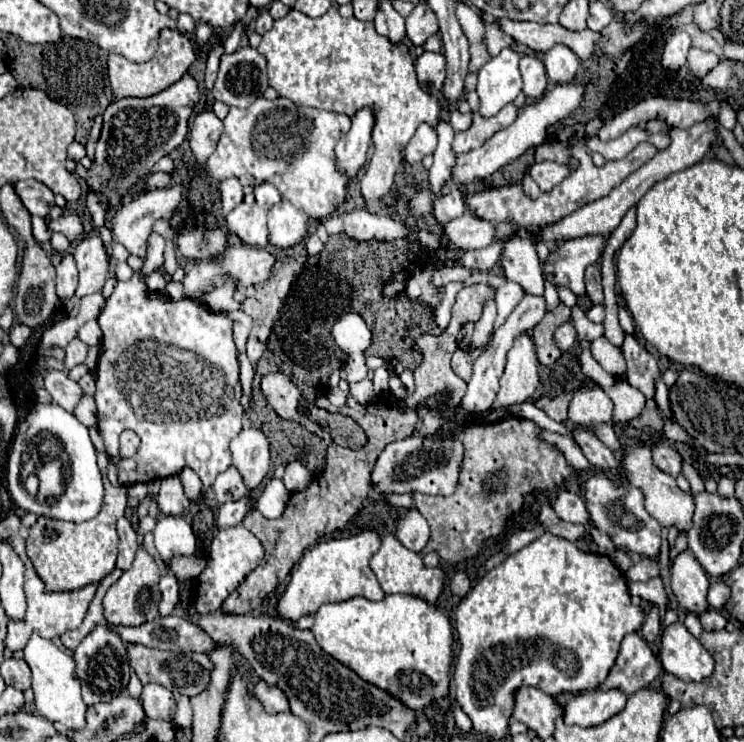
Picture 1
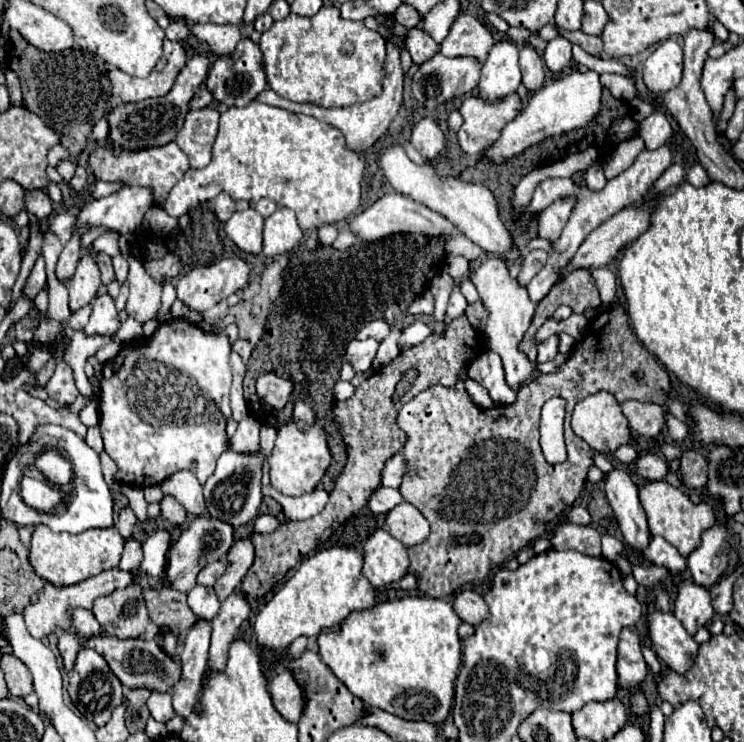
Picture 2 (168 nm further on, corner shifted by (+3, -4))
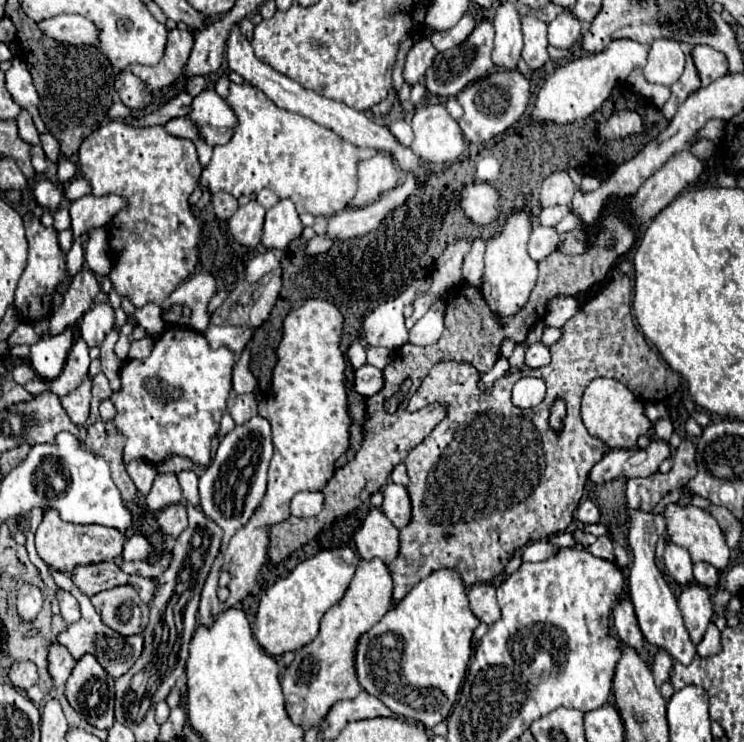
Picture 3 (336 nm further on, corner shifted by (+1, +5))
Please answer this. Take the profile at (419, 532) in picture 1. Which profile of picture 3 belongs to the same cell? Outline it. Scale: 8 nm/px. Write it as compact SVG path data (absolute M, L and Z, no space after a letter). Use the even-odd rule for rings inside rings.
M389 482L383 488L381 510L393 522L393 526L401 530L411 520L411 500L407 494L407 488L395 482Z

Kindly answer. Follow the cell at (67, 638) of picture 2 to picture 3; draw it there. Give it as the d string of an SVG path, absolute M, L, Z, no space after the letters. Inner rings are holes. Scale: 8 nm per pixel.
M53 644L49 648L47 662L49 662L49 674L53 678L53 688L63 688L75 666L75 660L71 658L69 650L61 644Z

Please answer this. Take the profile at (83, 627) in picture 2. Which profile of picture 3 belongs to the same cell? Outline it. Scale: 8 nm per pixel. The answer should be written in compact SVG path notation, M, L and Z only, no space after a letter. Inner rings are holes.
M57 588L55 598L57 598L59 606L61 606L61 616L63 616L63 620L65 620L67 624L77 622L77 620L79 620L79 604L77 604L77 600L75 600L69 592L65 592L65 590L61 590L61 588Z

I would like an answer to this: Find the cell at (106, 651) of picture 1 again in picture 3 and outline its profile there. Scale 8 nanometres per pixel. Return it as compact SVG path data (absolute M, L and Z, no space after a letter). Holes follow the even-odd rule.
M85 654L75 664L65 686L65 696L73 710L91 726L113 726L113 678L91 654Z

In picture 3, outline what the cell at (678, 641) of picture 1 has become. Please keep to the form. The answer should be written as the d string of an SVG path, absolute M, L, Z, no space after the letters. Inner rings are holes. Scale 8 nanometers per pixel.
M627 510L627 516L629 516L629 522L627 522L629 544L633 550L633 564L629 568L629 594L631 594L631 602L635 606L639 628L649 644L667 650L675 658L675 662L681 662L687 666L697 656L697 652L685 630L683 616L677 608L677 598L675 598L673 590L669 588L667 580L663 578L661 570L655 564L655 542L661 534L665 534L663 518L653 516L651 512L641 512L641 510Z

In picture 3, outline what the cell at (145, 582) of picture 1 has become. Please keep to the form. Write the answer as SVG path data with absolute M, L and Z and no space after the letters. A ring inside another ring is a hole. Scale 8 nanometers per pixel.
M129 584L95 594L91 602L105 626L121 636L141 634L149 622L149 606Z

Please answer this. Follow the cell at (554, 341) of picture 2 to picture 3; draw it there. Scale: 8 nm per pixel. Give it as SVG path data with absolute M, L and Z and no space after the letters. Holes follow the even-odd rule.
M535 342L529 346L527 354L525 354L525 364L529 368L541 368L541 366L547 366L551 360L551 354L549 354L549 348L543 346L541 342Z

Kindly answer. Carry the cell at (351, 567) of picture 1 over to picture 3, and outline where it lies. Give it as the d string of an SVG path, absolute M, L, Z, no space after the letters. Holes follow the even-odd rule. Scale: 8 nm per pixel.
M351 548L321 550L313 558L301 562L287 578L277 580L261 598L255 618L255 638L271 656L283 656L309 644L317 632L323 614L337 604L357 568L357 554Z

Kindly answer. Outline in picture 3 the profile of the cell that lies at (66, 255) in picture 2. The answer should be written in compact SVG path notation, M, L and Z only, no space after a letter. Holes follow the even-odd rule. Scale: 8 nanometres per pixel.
M109 194L109 196L83 196L77 202L71 204L71 226L73 226L73 236L79 238L87 234L91 228L105 226L121 208L125 208L127 202L121 196Z

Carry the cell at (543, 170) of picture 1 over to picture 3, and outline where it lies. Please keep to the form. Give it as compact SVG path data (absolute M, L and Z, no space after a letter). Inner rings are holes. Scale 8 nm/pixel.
M553 172L549 174L539 192L541 206L571 206L575 194L575 184L567 172Z

